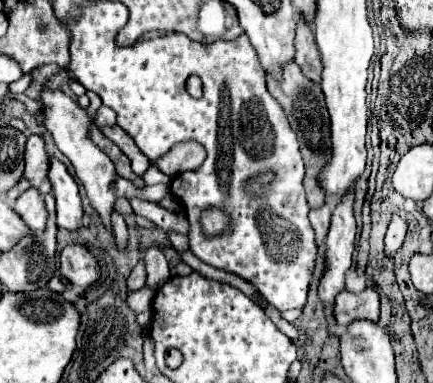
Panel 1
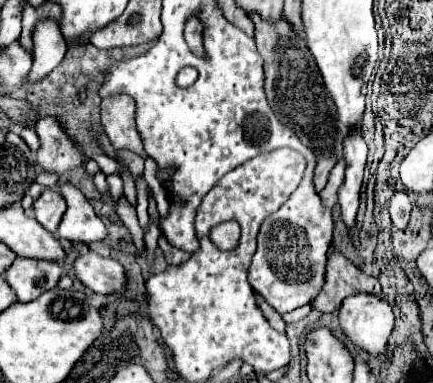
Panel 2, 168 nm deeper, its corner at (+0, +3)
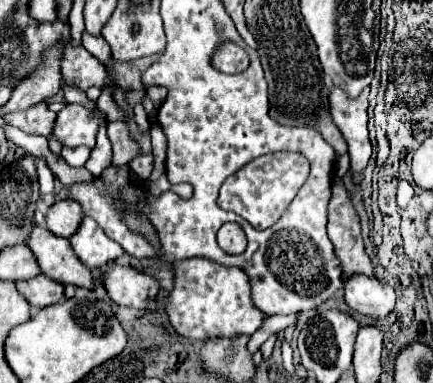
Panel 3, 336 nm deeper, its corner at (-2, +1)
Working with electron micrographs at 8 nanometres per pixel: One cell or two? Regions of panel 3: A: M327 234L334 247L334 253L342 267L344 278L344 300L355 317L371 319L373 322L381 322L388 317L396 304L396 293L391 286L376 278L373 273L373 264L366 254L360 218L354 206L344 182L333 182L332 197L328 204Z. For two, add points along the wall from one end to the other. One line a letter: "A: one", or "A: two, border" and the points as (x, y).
A: two, border (375, 278), (365, 274), (353, 273), (345, 279)

